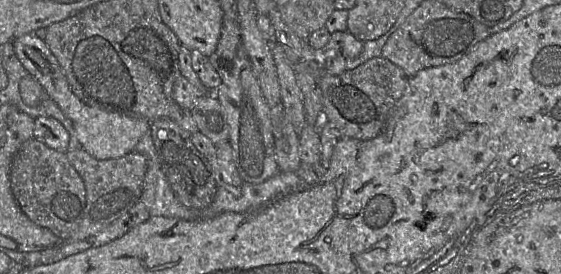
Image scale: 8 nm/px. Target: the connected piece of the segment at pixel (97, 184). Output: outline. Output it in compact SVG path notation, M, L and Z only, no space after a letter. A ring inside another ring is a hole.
M81 148L69 150L66 155L86 188L84 215L78 229L69 240L80 241L97 234L141 202L147 170L146 159L142 154L131 152L119 158L98 160Z

